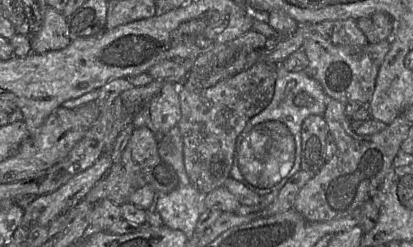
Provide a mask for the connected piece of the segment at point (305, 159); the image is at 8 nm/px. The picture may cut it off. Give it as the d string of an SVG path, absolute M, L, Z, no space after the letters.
M308 116L301 128L302 159L301 169L317 174L325 165L326 140L330 136L323 116Z

